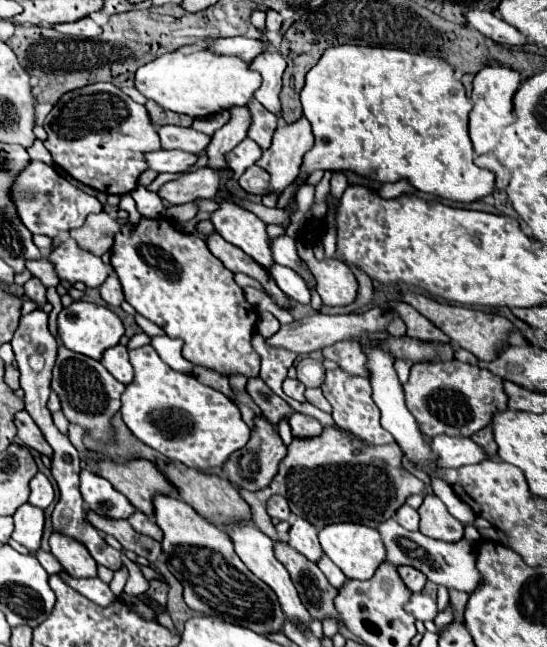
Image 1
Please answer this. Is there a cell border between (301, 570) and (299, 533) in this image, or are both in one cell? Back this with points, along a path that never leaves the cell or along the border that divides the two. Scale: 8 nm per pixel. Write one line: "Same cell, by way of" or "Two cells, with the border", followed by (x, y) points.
Two cells, with the border (286, 539), (293, 549), (296, 549), (297, 551), (299, 551), (299, 553), (302, 553), (311, 561), (316, 562)

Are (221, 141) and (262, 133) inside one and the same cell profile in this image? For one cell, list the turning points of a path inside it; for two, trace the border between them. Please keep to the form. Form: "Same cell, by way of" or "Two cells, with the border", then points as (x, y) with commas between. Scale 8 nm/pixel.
Two cells, with the border (248, 104), (249, 109), (252, 113), (252, 123), (248, 130), (248, 136)

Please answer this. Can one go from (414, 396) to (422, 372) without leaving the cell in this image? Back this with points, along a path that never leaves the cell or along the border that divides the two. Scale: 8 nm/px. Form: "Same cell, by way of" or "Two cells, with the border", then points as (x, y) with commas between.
Same cell, by way of (418, 384)

